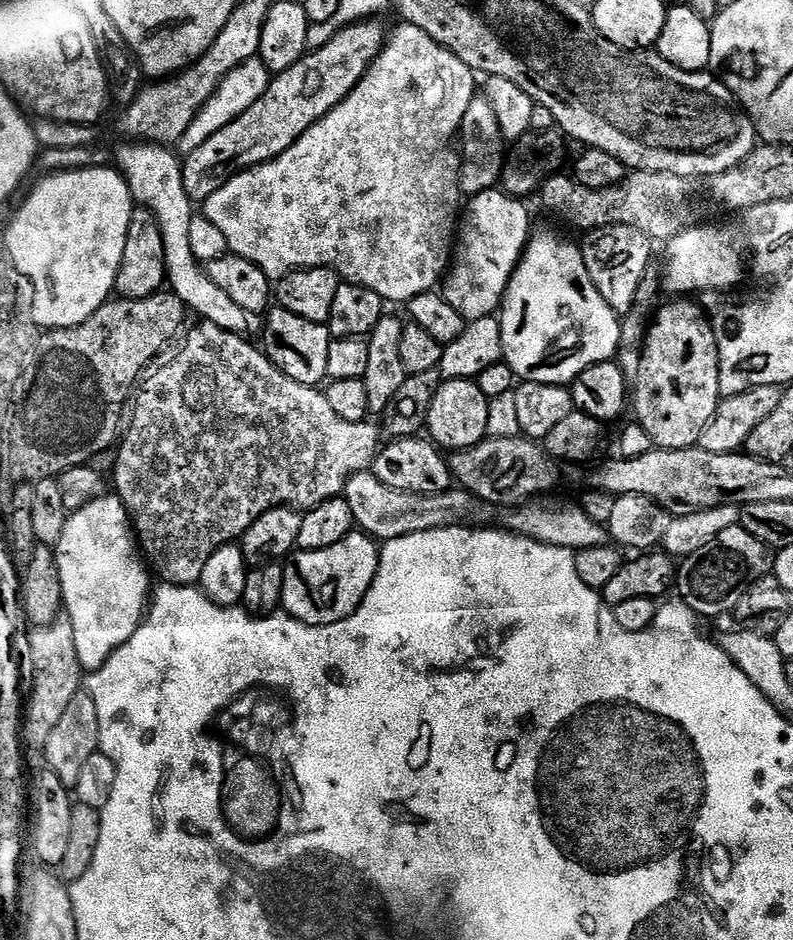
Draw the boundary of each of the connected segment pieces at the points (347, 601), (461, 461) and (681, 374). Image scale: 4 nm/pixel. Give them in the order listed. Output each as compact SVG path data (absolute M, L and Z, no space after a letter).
M354 530L338 546L313 552L295 551L284 564L283 611L304 624L342 622L366 598L380 565L380 548L371 536Z
M523 435L489 438L478 446L451 453L450 467L455 483L471 496L507 510L549 495L554 461L537 441Z
M676 298L651 321L645 338L637 380L630 400L636 404L635 423L649 435L657 449L694 448L699 445L700 435L716 414L722 399L720 394L720 355L712 321L697 303L686 298Z

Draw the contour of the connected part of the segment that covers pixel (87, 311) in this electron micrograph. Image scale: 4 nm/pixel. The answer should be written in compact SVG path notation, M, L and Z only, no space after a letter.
M115 167L107 168L73 168L71 170L60 170L55 174L48 174L48 177L33 190L28 201L20 208L20 213L12 220L12 225L8 228L8 249L6 255L17 270L32 283L32 293L34 294L34 318L46 330L58 328L69 328L78 326L90 318L103 304L108 303L116 287L116 275L122 262L122 250L126 250L126 230L130 230L130 218L134 201L128 183L120 175Z

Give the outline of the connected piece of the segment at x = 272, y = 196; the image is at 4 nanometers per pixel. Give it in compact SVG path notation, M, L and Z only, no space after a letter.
M401 23L397 32L393 31L388 37L388 42L378 54L378 58L370 66L370 70L354 86L354 90L326 118L319 120L290 150L286 150L269 164L260 164L257 168L247 168L239 172L222 190L214 190L208 200L203 201L202 215L214 222L222 235L226 237L228 251L231 255L241 256L254 266L258 266L267 274L268 279L275 282L281 280L287 272L299 268L333 268L340 276L341 281L358 286L366 286L374 290L386 302L401 300L407 302L418 294L431 292L441 283L446 269L449 267L454 251L454 237L458 231L458 217L462 212L462 193L460 191L460 162L461 157L454 147L462 118L466 118L466 110L470 106L473 96L478 92L478 80L471 68L462 62L450 50L446 50L426 30L413 24Z

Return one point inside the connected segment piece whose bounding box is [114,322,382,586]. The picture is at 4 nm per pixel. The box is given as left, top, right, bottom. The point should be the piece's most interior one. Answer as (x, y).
(220, 435)

